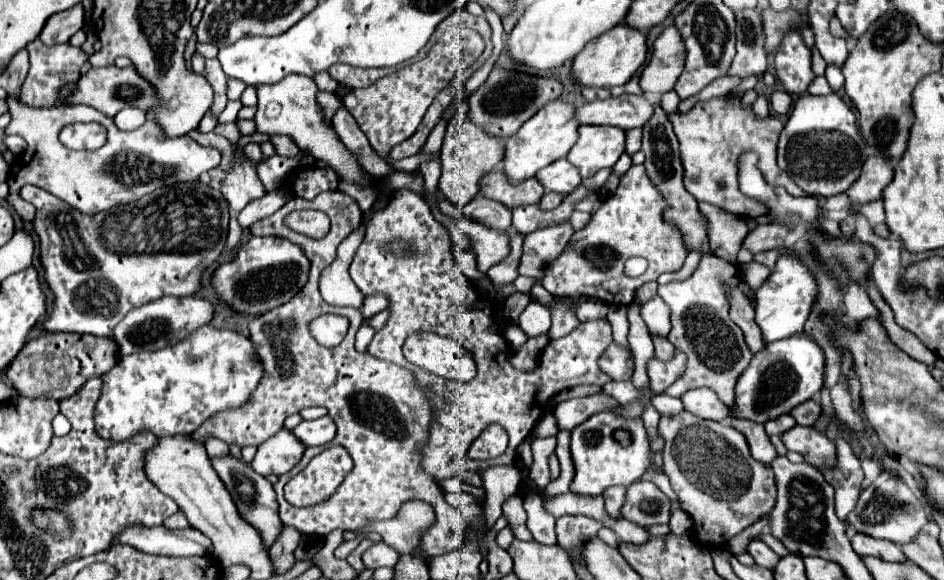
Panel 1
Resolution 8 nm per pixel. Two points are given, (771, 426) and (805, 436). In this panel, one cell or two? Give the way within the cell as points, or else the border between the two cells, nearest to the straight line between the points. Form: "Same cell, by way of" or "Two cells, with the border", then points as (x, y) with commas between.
Two cells, with the border (781, 436), (784, 435), (786, 431), (790, 431), (791, 428), (794, 428), (797, 424)

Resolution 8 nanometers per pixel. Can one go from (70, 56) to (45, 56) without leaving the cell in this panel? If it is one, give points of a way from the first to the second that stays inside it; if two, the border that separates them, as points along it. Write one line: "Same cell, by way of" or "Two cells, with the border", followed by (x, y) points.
Same cell, by way of (57, 59)

